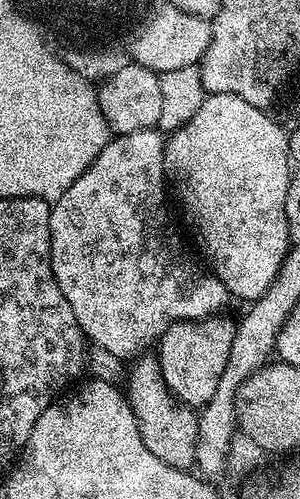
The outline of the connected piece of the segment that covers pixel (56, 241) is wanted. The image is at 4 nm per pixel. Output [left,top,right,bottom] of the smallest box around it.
[49,128,229,360]

